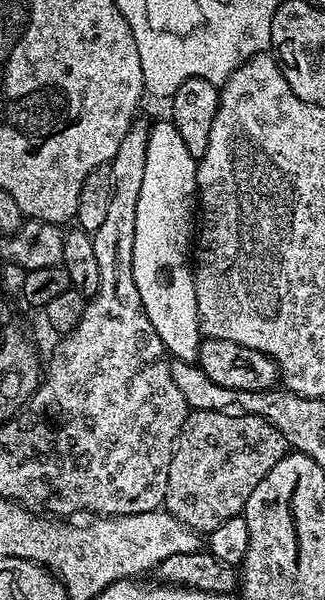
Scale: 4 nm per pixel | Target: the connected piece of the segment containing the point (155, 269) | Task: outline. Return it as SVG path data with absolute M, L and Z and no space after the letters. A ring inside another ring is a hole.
M164 119L157 125L153 124L148 130L148 142L146 143L146 172L142 179L142 192L138 194L138 216L134 219L134 283L138 283L138 295L142 295L142 307L146 307L146 315L150 323L154 323L154 331L158 331L158 339L162 339L165 350L175 360L195 362L202 334L200 332L200 320L198 319L198 307L196 306L196 279L194 276L194 265L190 260L190 254L194 249L194 218L198 213L198 190L196 188L196 166L197 158L186 151L186 143L182 143L182 137L174 127L171 119Z

